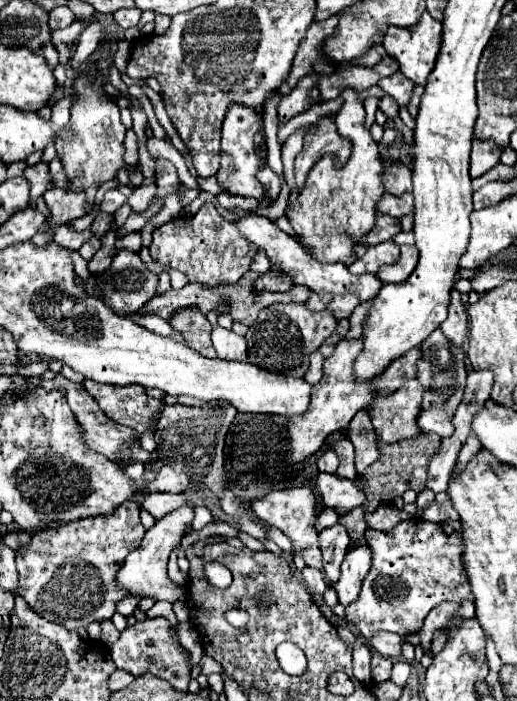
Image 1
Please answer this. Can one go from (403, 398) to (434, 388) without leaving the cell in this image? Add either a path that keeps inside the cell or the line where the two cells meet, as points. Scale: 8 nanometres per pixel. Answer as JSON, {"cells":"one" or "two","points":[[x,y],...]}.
{"cells":"two","points":[[416,376],[418,381],[421,381],[422,389],[424,389],[421,413],[419,418],[417,418],[417,424],[421,432]]}

